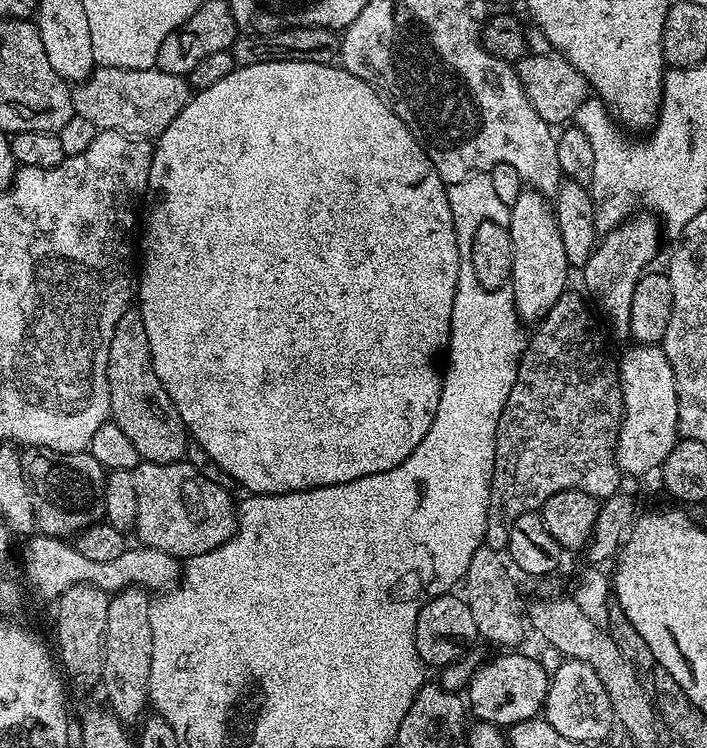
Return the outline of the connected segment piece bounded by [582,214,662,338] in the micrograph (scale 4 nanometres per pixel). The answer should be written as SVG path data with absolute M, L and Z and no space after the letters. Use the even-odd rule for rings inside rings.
M633 214L623 224L599 237L596 247L592 249L590 258L582 269L585 288L583 291L597 309L600 307L606 315L616 316L612 320L612 328L622 338L627 337L630 330L628 311L634 286L651 265L648 263L655 258L656 251L660 248L660 232L662 233L662 224L655 215Z

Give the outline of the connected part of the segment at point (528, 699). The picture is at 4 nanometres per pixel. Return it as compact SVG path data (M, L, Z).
M508 650L505 656L481 663L472 674L466 689L466 704L477 721L497 726L511 726L535 720L541 715L544 699L548 696L550 673L535 655L523 656L520 650Z

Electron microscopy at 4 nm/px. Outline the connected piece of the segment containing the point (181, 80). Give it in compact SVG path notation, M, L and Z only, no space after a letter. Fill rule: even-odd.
M97 66L85 80L72 88L72 110L75 115L86 118L86 122L94 122L97 130L121 132L137 138L155 138L163 134L178 114L182 114L193 95L187 79L174 72L164 72L157 67L126 70Z

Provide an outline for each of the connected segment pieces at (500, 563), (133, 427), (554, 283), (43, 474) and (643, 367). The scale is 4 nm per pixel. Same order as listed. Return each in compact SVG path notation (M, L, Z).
M487 544L480 545L470 558L470 566L462 581L464 597L470 606L477 635L488 641L502 646L501 648L516 648L524 638L526 632L526 618L524 608L520 606L520 596L512 578L513 573L507 570L507 563L495 549Z
M129 306L118 326L114 326L114 338L110 338L108 355L108 385L110 386L111 419L134 442L141 461L150 464L174 464L185 459L184 451L190 445L187 428L170 402L170 394L158 382L154 374L154 362L150 358L150 338L146 338L146 322L142 322L139 307Z
M522 190L518 194L518 202L510 205L510 222L507 226L512 243L512 279L510 291L514 298L516 315L521 321L539 322L544 315L558 302L560 295L569 287L568 272L570 265L566 258L566 246L562 246L562 234L558 234L558 222L553 205L541 194L531 190Z
M28 446L23 449L24 477L34 502L37 529L46 536L75 538L92 524L104 520L106 469L88 451L55 452Z
M637 343L631 347L618 360L620 389L624 395L624 417L618 434L616 464L625 477L655 473L666 454L674 450L680 430L674 370L670 370L670 362L663 347Z

